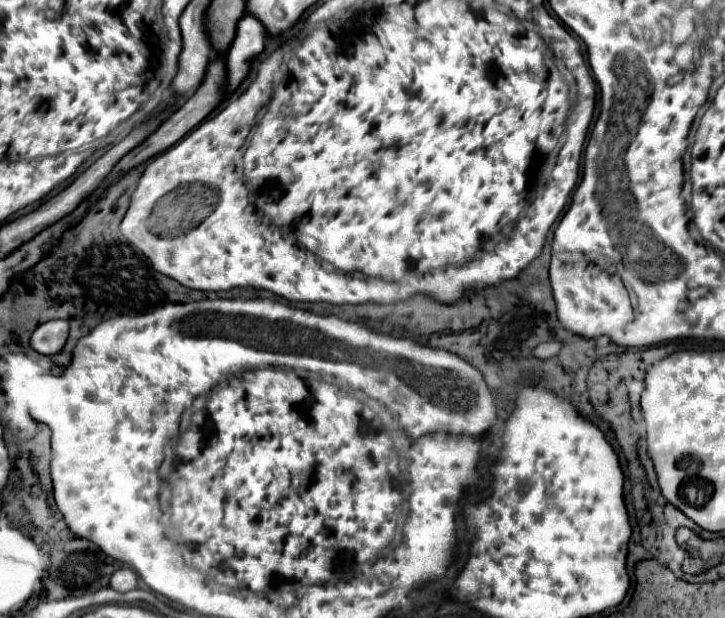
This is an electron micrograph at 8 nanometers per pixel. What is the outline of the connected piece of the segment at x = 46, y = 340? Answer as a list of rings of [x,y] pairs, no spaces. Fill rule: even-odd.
[[[55,319],[39,325],[31,335],[31,347],[41,355],[55,355],[63,349],[69,333],[69,323]]]

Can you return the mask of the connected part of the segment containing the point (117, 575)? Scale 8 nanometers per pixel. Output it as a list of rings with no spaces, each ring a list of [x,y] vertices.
[[[121,567],[117,569],[113,575],[111,575],[111,587],[125,593],[125,591],[131,591],[137,587],[137,575],[133,569],[129,567]]]

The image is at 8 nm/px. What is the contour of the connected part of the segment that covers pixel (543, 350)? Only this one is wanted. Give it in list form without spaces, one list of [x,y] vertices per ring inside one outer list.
[[[553,339],[553,341],[547,341],[547,343],[537,345],[535,351],[533,351],[533,355],[539,357],[539,359],[549,359],[549,357],[555,357],[561,351],[561,347],[563,347],[563,343]]]

